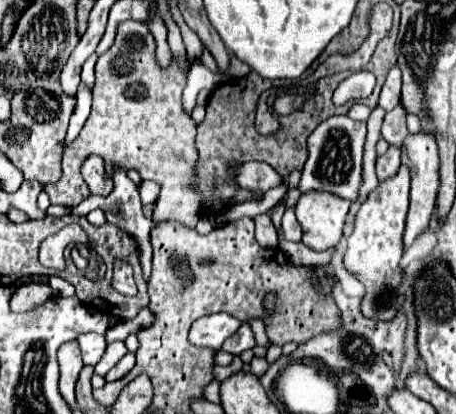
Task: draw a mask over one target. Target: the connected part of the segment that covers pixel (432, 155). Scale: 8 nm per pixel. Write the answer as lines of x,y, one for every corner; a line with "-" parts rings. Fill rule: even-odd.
419,131
415,135
407,135
401,147
401,163
411,169
411,205
407,215
407,227
405,227
405,247
409,247
415,237
429,225
431,213
435,209
437,201
437,189
439,189
439,153
437,153
437,141
431,133

